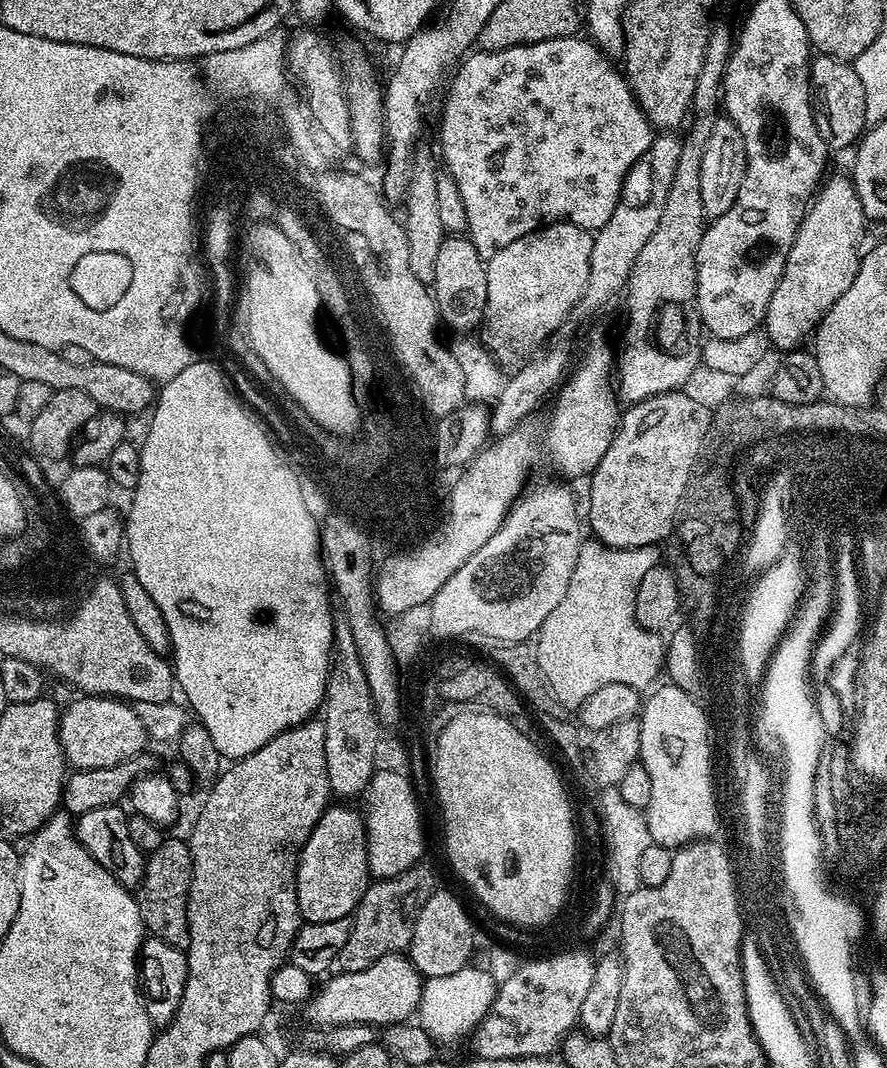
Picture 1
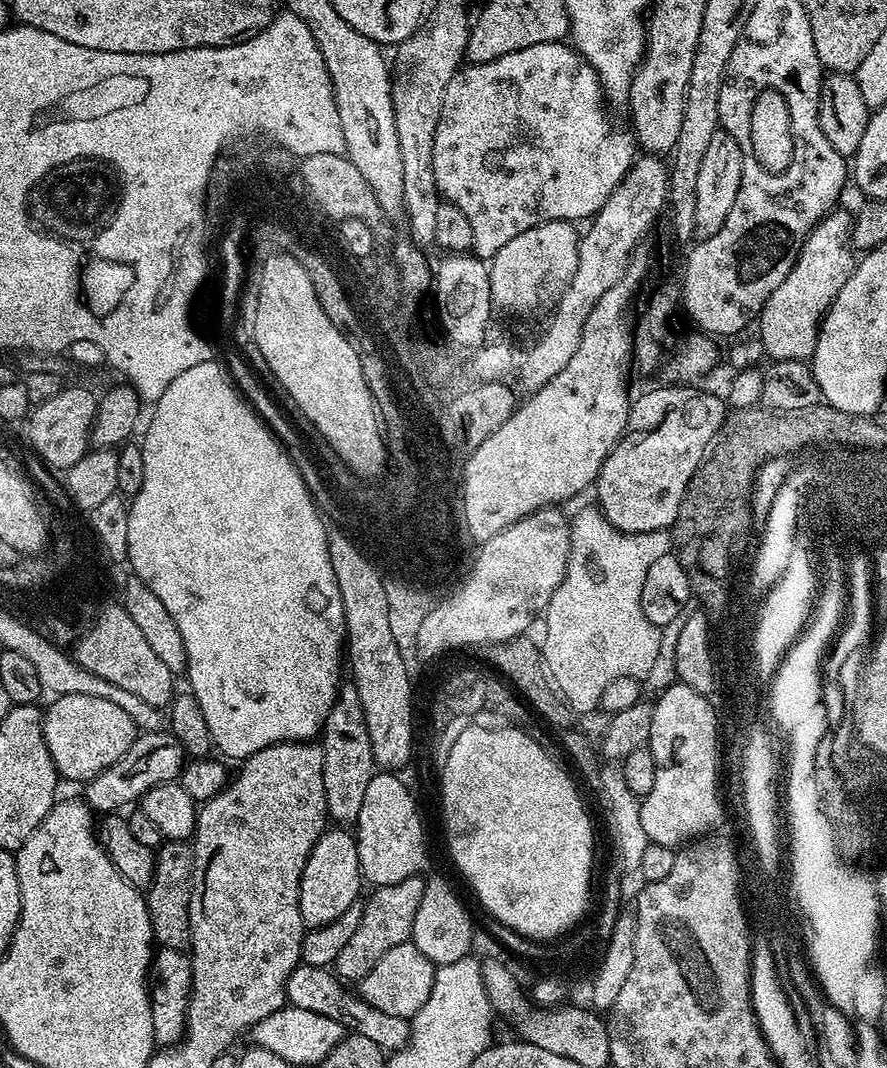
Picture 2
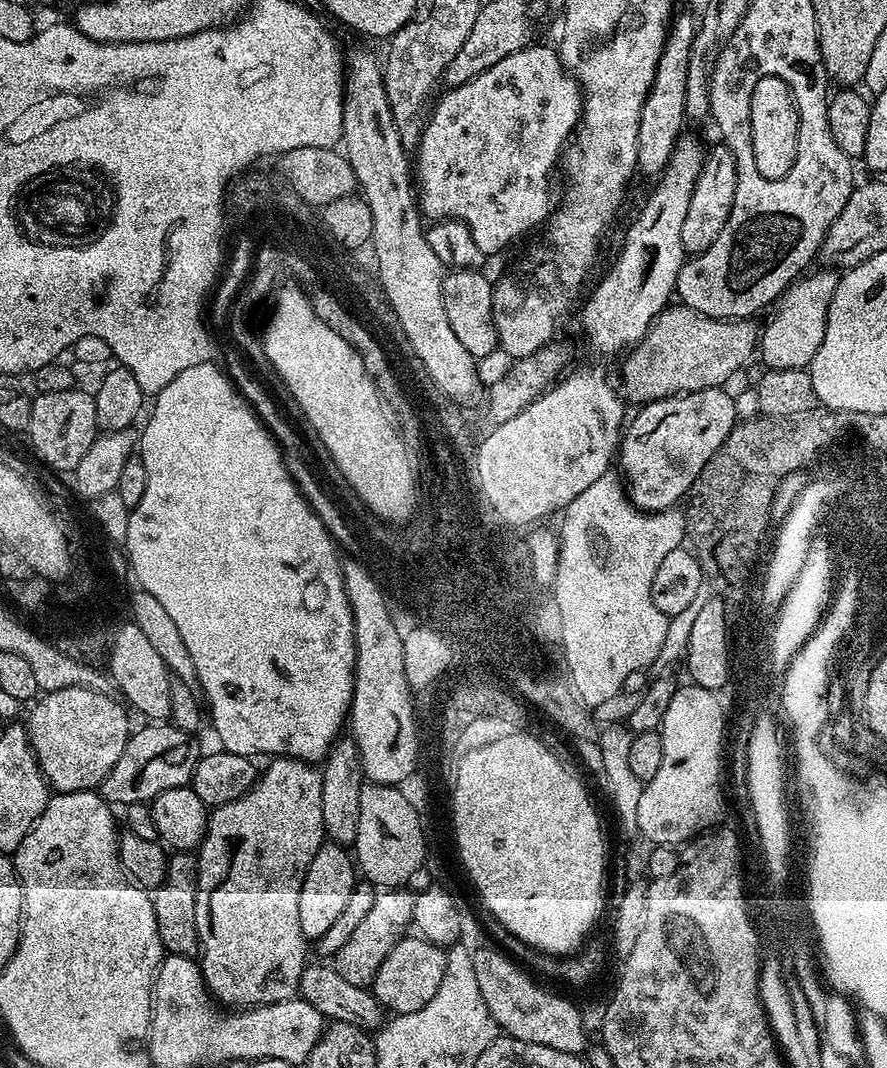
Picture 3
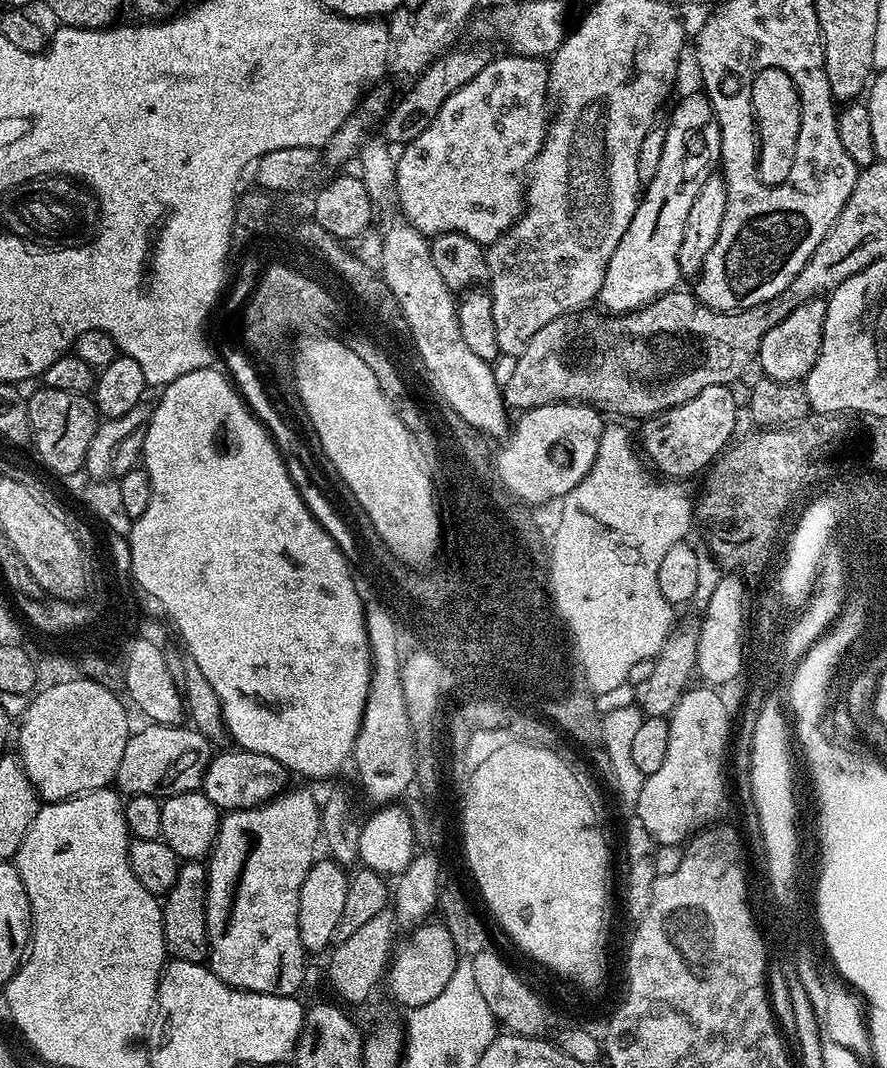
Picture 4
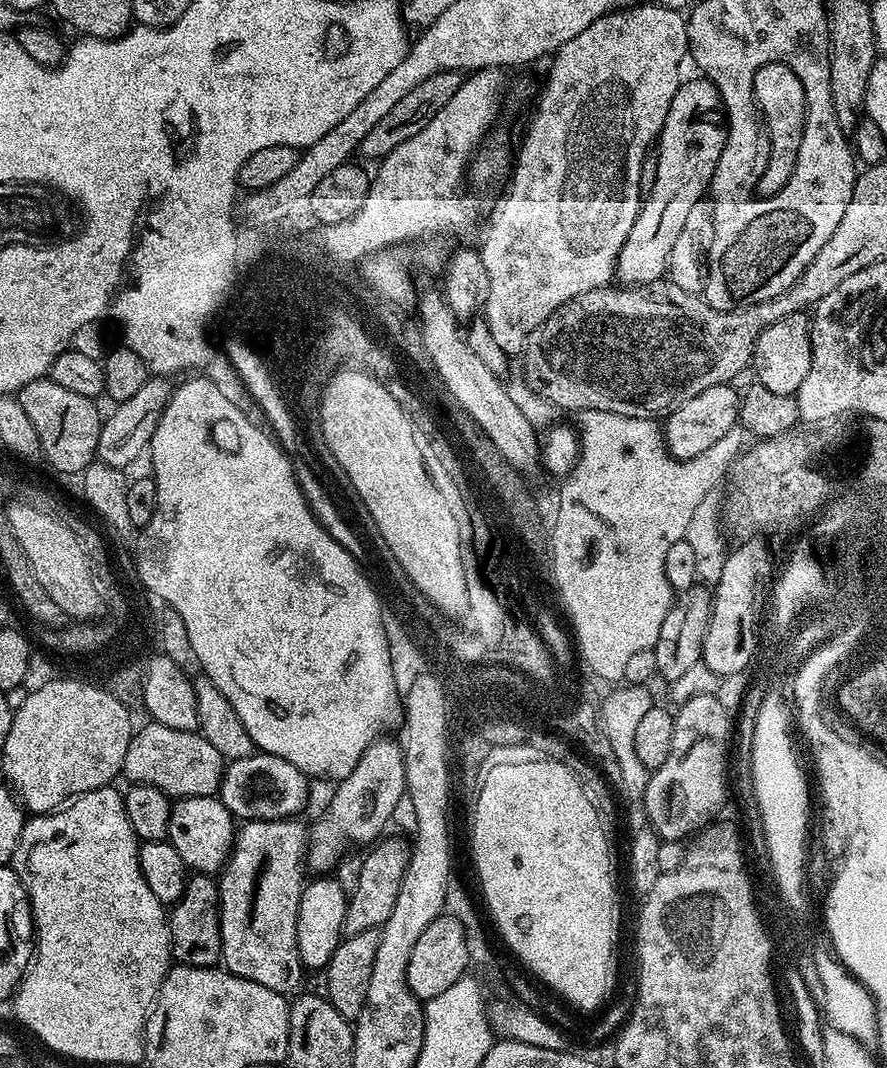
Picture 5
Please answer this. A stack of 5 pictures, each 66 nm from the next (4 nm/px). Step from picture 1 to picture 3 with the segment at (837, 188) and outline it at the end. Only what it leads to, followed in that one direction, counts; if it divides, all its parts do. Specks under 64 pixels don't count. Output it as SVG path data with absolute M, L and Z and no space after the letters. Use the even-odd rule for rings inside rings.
M809 271L801 275L775 301L772 317L758 336L758 356L765 360L768 368L807 369L814 354L818 354L818 346L822 346L822 338L826 338L826 318L838 279L835 271L824 271L828 272Z

